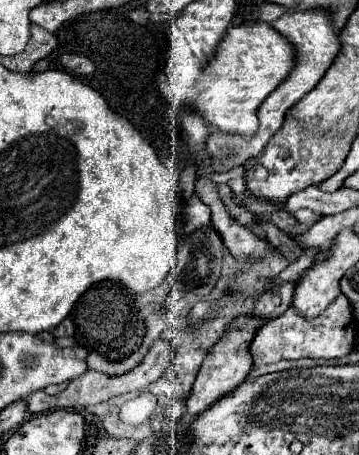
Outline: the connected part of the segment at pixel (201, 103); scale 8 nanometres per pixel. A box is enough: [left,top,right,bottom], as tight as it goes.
[160,17,296,139]

